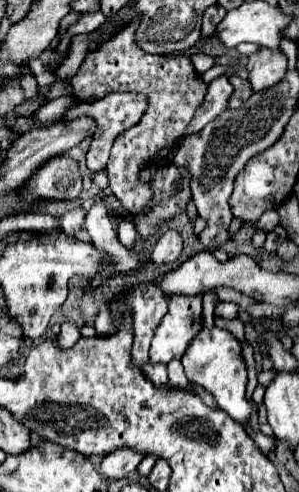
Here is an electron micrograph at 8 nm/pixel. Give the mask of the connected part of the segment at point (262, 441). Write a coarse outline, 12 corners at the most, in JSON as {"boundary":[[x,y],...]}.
{"boundary":[[251,430],[247,434],[255,440],[265,456],[269,456],[275,446],[275,438],[261,434],[261,430]]}

